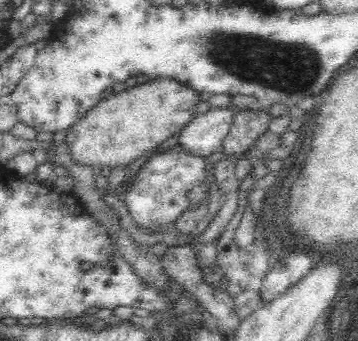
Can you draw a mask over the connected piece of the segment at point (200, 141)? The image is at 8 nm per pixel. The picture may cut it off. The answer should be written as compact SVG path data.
M211 109L207 113L198 113L190 120L178 135L177 144L182 154L206 158L218 152L222 137L230 127L231 109Z

